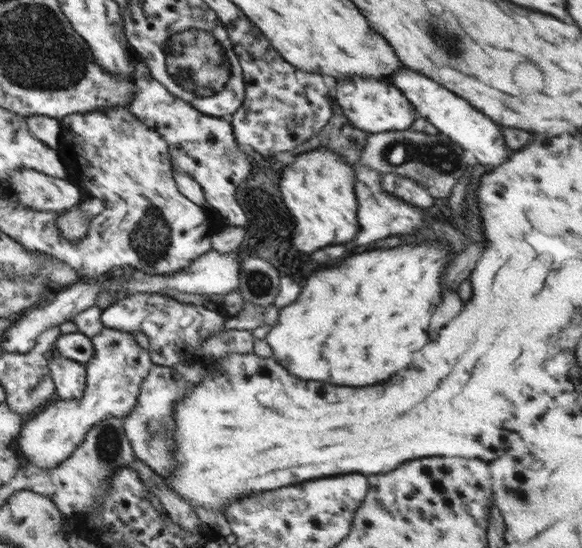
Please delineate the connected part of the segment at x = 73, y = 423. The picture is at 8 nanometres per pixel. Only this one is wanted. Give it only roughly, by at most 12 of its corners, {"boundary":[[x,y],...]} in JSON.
{"boundary":[[133,332],[93,337],[89,387],[26,419],[26,463],[53,469],[138,406],[157,365]]}

